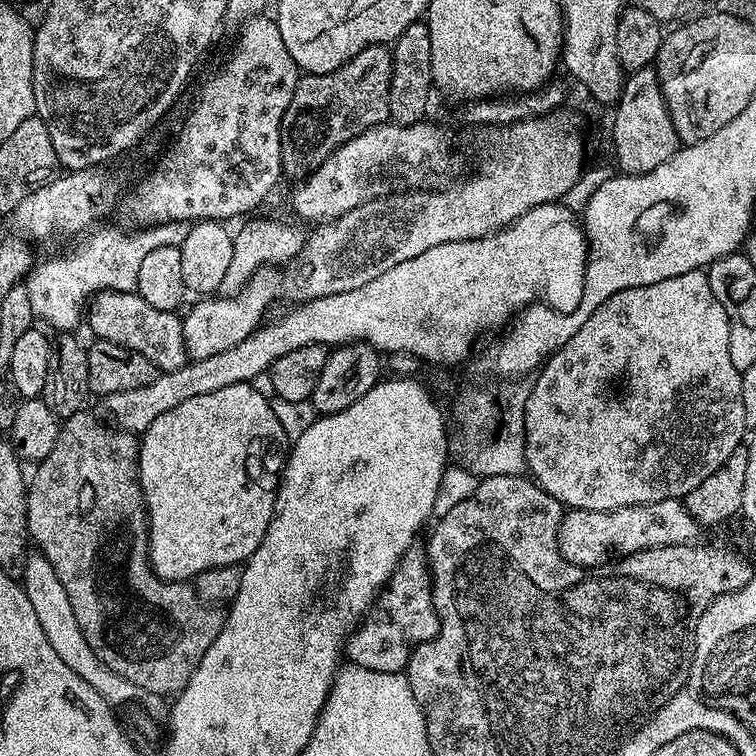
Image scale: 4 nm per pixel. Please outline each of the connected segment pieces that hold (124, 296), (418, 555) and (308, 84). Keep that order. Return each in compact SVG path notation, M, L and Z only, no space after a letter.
M97 292L87 305L86 324L87 320L93 337L138 350L138 354L142 354L142 358L150 358L160 372L178 370L189 363L181 317L176 312L163 312L150 306L150 302L137 292Z
M413 546L404 553L375 604L348 638L347 659L360 668L375 672L404 672L414 649L433 640L440 631L440 620L432 601L432 574L425 553L421 549L419 552L418 548Z
M375 44L330 74L301 75L280 127L283 175L303 178L358 134L379 124L389 123L391 73L391 47Z

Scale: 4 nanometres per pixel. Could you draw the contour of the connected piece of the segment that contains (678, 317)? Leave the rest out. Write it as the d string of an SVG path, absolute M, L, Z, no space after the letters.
M704 270L678 274L674 278L666 278L666 282L654 282L650 286L622 290L606 298L606 302L602 302L602 306L598 306L598 310L594 310L594 314L590 314L586 322L582 322L580 329L544 361L534 378L536 381L532 384L532 393L529 394L528 401L523 401L522 404L524 462L531 479L540 485L540 489L568 510L581 508L609 512L626 506L680 500L688 496L694 486L706 482L706 478L710 478L714 470L721 468L730 458L730 454L742 447L746 436L746 410L742 406L742 373L736 369L734 362L730 362L730 326L726 310L722 310L722 302L714 298L708 273Z

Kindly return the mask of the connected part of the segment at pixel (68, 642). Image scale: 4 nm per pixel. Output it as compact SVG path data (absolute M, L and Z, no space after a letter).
M39 554L27 557L24 561L22 587L26 598L30 598L30 606L34 606L34 615L38 617L38 626L42 626L42 634L46 634L46 642L50 642L54 654L58 654L58 658L62 658L62 662L66 662L66 666L70 666L70 670L74 670L74 674L78 674L84 682L94 686L94 690L98 690L100 697L112 709L117 713L122 711L120 702L132 698L134 694L138 700L146 700L142 686L134 686L134 682L130 682L126 678L122 678L122 674L110 670L110 666L106 666L106 662L102 662L102 658L98 658L98 654L94 654L94 650L90 650L90 642L86 642L86 634L82 634L82 626L78 626L78 618L74 618L74 609L70 607L70 598L67 596L62 582L58 582L58 574L54 574L54 566L50 566L46 557Z

